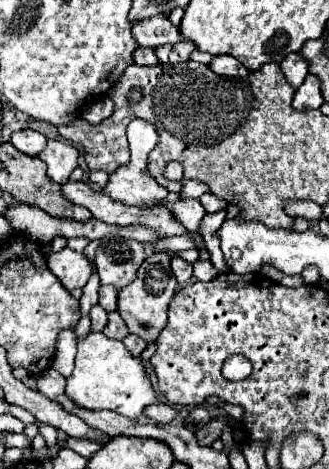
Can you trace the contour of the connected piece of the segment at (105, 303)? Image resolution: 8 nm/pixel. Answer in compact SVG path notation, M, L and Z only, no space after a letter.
M100 286L100 306L106 312L114 312L116 310L116 300L118 300L118 290L114 286Z

